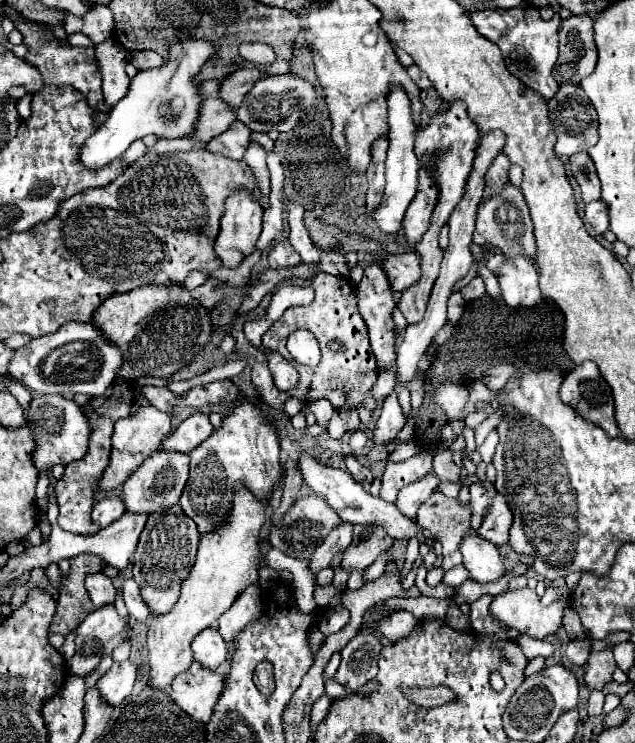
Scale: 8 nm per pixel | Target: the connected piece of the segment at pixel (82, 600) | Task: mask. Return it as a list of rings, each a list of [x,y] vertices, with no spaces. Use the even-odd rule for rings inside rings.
[[[79,554],[71,558],[71,568],[67,576],[61,576],[59,608],[49,628],[51,634],[57,632],[66,636],[69,632],[76,631],[85,616],[95,610],[85,590],[85,576],[101,572],[103,566],[107,566],[107,562],[95,554]]]

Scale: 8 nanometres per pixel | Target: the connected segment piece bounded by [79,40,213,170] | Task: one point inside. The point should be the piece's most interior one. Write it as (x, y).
(164, 102)

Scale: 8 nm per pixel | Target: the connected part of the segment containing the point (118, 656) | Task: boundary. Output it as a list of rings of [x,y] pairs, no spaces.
[[[125,636],[124,642],[112,653],[114,662],[122,662],[129,658],[131,652],[131,643],[128,636]]]

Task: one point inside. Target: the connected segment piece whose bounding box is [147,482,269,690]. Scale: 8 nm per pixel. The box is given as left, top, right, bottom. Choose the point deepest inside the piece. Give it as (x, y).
(229, 558)

